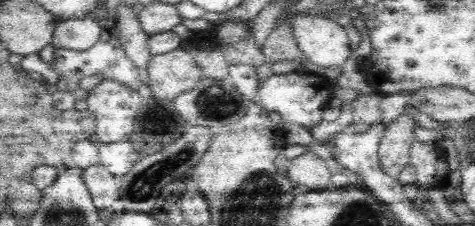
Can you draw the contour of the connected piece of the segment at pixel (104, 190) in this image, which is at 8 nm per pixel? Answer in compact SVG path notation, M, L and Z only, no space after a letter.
M94 165L85 168L81 174L94 206L98 210L108 210L120 198L117 179L105 166Z

